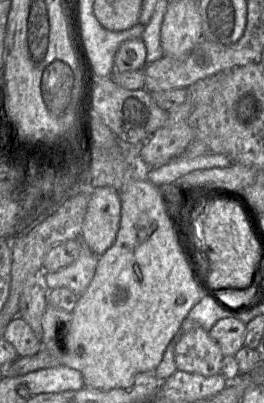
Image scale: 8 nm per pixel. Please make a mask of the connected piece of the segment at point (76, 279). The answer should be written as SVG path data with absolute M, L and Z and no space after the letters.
M81 241L78 258L69 266L53 273L44 274L49 290L68 288L78 295L83 294L91 283L99 256Z

